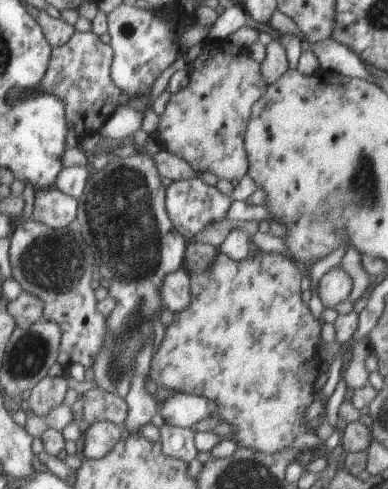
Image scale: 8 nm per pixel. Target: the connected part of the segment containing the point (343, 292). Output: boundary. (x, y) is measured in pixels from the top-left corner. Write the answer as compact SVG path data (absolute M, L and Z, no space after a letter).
M340 266L332 268L319 283L318 292L325 308L347 300L353 288L353 281Z

